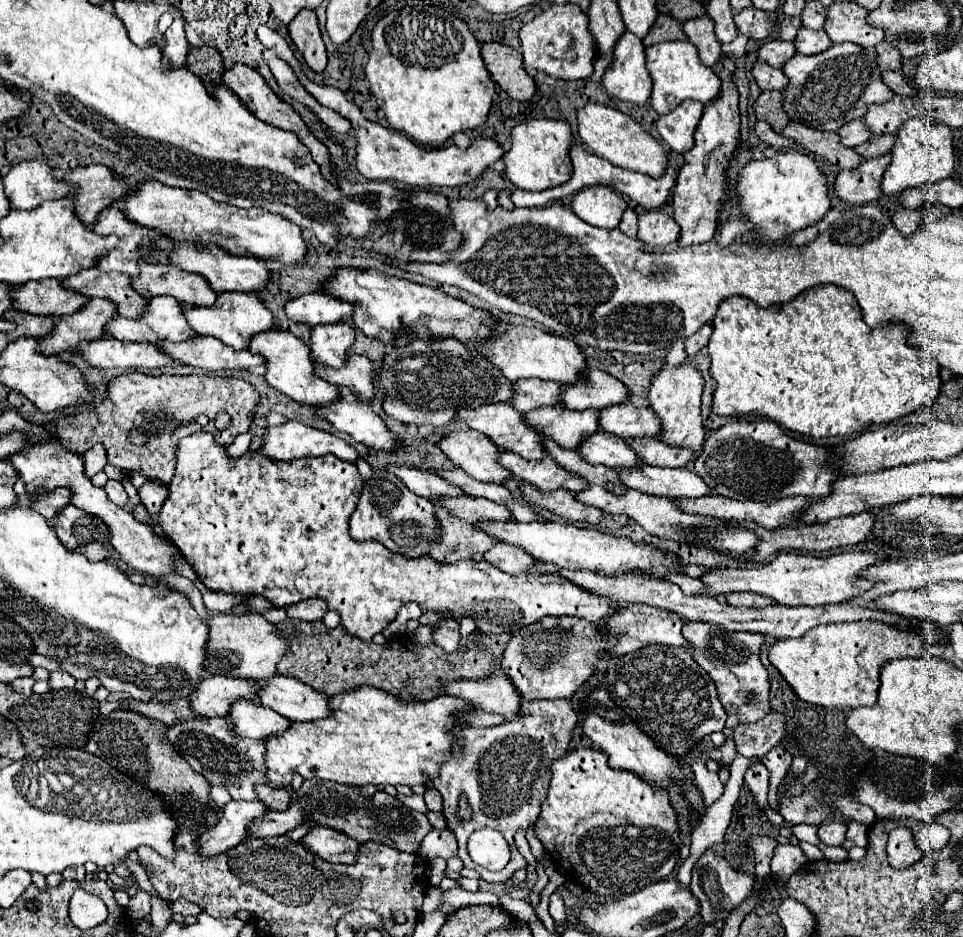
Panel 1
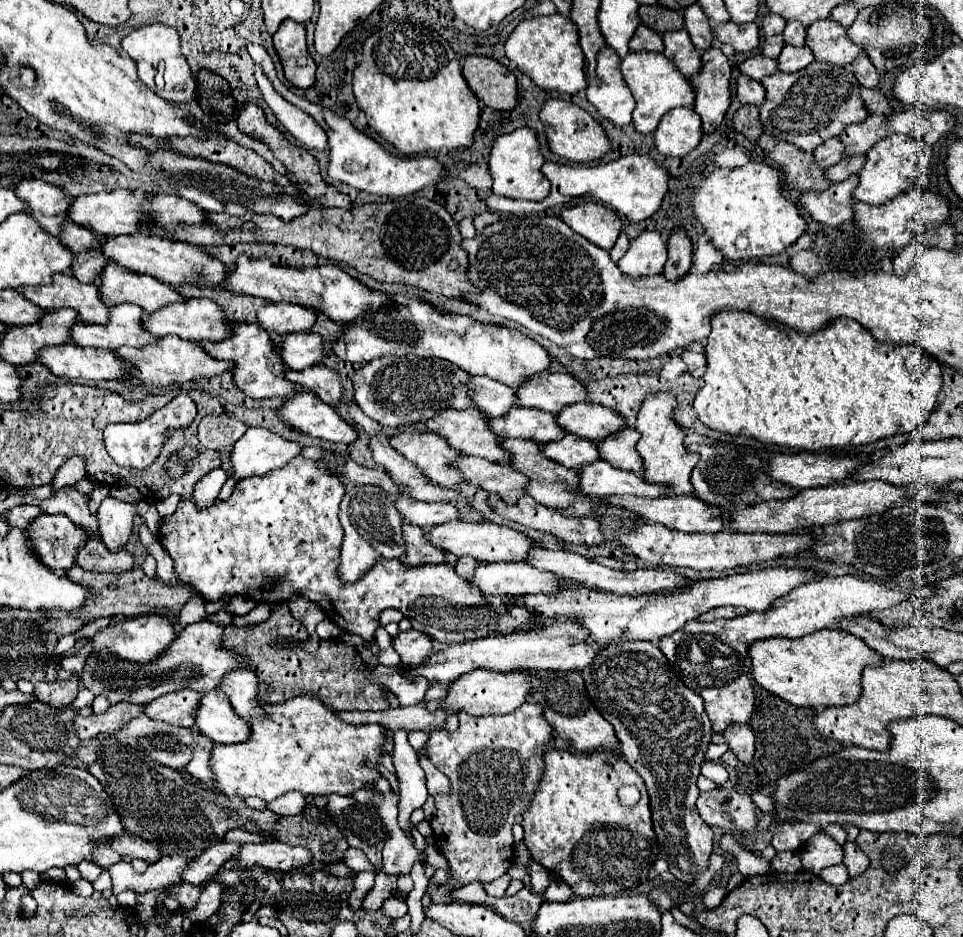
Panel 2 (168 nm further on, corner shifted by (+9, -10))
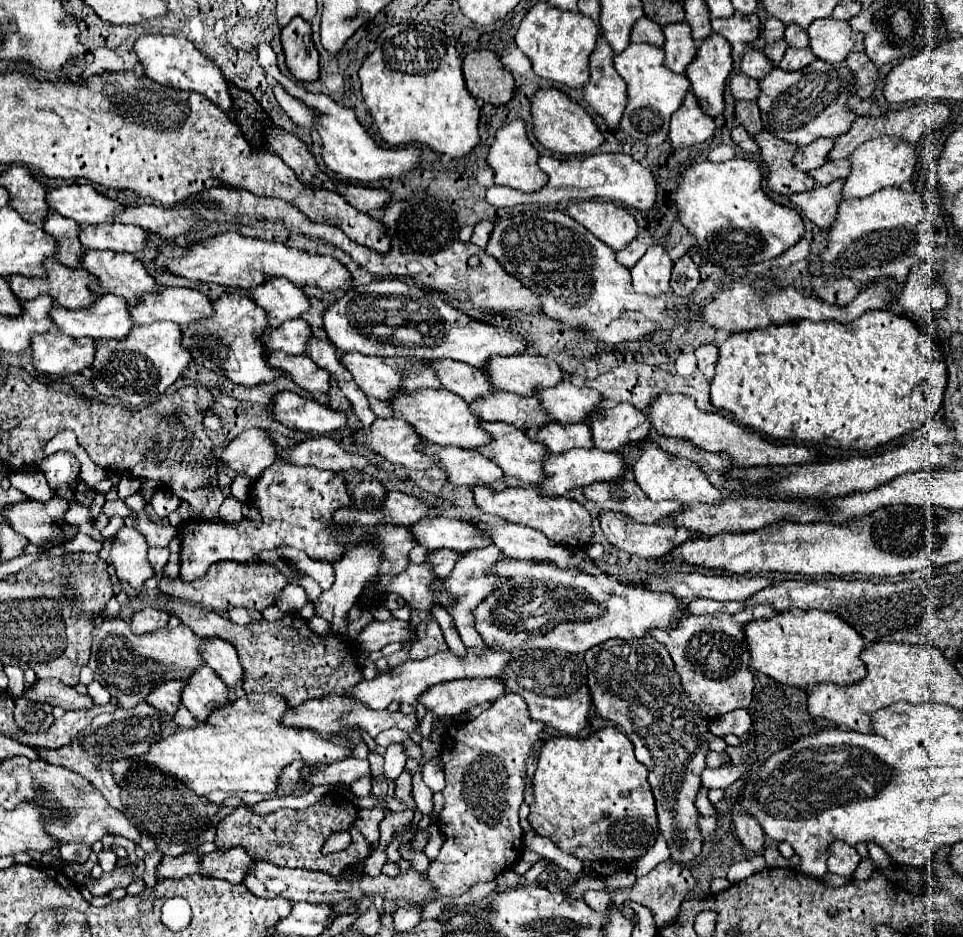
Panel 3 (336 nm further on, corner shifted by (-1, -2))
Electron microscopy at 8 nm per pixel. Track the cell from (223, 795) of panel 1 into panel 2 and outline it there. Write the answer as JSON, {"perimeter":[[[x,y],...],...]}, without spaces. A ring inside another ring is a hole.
{"perimeter":[[[193,746],[193,758],[186,766],[186,770],[192,776],[214,784],[215,777],[209,765],[210,755],[199,746]]]}

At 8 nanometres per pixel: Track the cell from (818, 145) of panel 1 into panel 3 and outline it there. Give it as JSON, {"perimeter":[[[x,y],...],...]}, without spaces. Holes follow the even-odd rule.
{"perimeter":[[[767,130],[759,132],[755,136],[755,142],[759,144],[761,158],[767,164],[765,180],[771,192],[791,196],[795,192],[809,192],[815,186],[809,174],[795,170],[791,164],[791,158],[797,148],[795,144],[787,144]]]}

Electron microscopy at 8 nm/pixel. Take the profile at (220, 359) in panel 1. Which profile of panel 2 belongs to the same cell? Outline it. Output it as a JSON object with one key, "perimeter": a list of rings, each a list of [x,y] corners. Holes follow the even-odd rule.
{"perimeter":[[[163,336],[157,344],[153,346],[145,346],[145,348],[131,348],[131,346],[123,346],[117,350],[117,354],[131,362],[135,368],[129,372],[129,376],[125,378],[127,382],[139,384],[139,380],[143,384],[175,384],[175,382],[187,382],[187,380],[199,380],[199,378],[213,378],[219,376],[221,372],[231,372],[235,368],[235,364],[231,362],[223,362],[223,360],[215,360],[211,358],[199,344],[193,342],[185,342],[179,340],[179,336]]]}

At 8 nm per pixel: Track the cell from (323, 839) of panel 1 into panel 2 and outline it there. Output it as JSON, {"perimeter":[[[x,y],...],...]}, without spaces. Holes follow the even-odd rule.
{"perimeter":[[[279,840],[269,844],[245,844],[241,852],[231,858],[223,868],[251,868],[251,866],[265,866],[271,870],[291,872],[303,866],[313,864],[311,852],[303,846],[289,846]]]}

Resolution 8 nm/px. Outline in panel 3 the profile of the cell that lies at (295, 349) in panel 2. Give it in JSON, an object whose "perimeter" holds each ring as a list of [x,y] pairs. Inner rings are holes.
{"perimeter":[[[293,318],[283,322],[277,328],[267,326],[261,334],[261,342],[267,350],[283,350],[289,354],[303,354],[305,342],[311,336],[311,330],[303,318]]]}

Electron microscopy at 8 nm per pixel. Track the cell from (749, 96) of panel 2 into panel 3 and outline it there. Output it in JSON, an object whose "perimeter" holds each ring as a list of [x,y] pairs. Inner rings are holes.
{"perimeter":[[[737,74],[731,78],[729,82],[729,90],[733,94],[735,100],[755,100],[757,94],[759,94],[759,86],[757,86],[757,80],[745,76],[745,74]]]}

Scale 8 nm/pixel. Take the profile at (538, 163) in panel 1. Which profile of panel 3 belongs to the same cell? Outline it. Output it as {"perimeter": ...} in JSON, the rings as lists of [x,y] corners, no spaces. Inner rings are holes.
{"perimeter":[[[513,120],[513,122],[501,126],[495,132],[495,140],[493,140],[493,144],[489,146],[489,152],[487,152],[487,164],[495,170],[495,184],[509,186],[509,188],[515,188],[515,190],[521,190],[521,192],[535,192],[535,190],[541,190],[547,184],[547,176],[539,168],[537,158],[539,158],[539,154],[531,146],[531,142],[527,140],[523,120]]]}

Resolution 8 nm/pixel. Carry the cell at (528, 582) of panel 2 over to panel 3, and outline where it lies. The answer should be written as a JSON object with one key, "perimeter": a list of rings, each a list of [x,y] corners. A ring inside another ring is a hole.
{"perimeter":[[[485,546],[485,548],[475,548],[473,552],[465,552],[465,554],[459,554],[457,562],[455,562],[455,568],[453,572],[445,578],[445,590],[449,592],[449,596],[453,596],[453,608],[449,608],[447,612],[453,616],[455,620],[455,626],[459,630],[459,636],[463,640],[463,644],[467,648],[471,648],[475,654],[483,654],[485,650],[485,644],[479,636],[479,632],[475,630],[475,624],[473,624],[473,610],[475,606],[485,600],[487,594],[491,594],[503,580],[499,576],[493,576],[489,574],[489,568],[501,558],[501,552],[495,548],[495,546]]]}

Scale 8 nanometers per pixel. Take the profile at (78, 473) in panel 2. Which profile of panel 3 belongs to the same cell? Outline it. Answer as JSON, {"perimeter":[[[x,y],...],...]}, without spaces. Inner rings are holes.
{"perimeter":[[[57,452],[45,456],[39,464],[39,470],[45,474],[49,486],[55,490],[59,486],[71,486],[79,476],[79,460],[69,452]]]}

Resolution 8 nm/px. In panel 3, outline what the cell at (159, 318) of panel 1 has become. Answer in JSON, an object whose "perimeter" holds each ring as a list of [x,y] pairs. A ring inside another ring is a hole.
{"perimeter":[[[103,294],[95,298],[89,308],[65,310],[61,306],[53,306],[49,318],[57,324],[57,328],[73,338],[105,338],[105,340],[121,340],[133,328],[133,320],[129,318],[127,302],[121,296]]]}

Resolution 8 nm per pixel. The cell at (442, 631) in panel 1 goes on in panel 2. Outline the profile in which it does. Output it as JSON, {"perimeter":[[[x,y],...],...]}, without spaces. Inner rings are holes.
{"perimeter":[[[407,630],[393,638],[393,648],[399,652],[405,666],[415,668],[415,664],[423,664],[423,660],[433,652],[433,640],[425,632]]]}

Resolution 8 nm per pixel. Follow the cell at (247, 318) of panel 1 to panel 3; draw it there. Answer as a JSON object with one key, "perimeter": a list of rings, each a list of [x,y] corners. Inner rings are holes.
{"perimeter":[[[163,288],[161,292],[145,294],[143,302],[139,298],[139,302],[129,308],[129,316],[133,318],[135,324],[153,324],[157,320],[171,320],[179,326],[187,326],[195,320],[213,316],[213,306],[211,306],[211,300],[197,290],[191,290],[191,288]]]}

